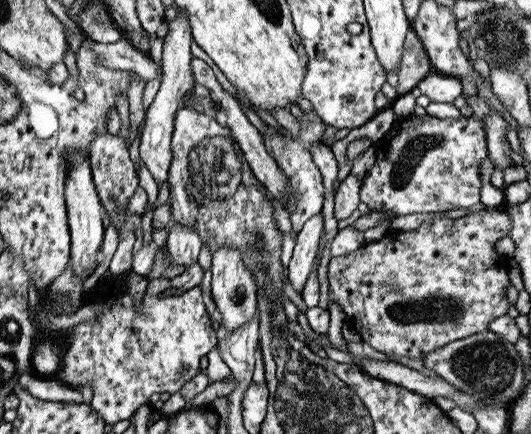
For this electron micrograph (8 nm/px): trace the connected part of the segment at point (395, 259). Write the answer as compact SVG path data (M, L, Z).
M494 209L478 215L464 215L460 219L436 219L420 225L418 229L396 233L388 231L376 243L366 243L354 253L344 257L332 257L328 263L328 289L330 303L338 301L346 313L348 323L372 349L388 355L424 357L434 349L482 333L488 323L508 313L504 289L508 287L508 267L500 253L496 253L496 241L510 231L510 219L506 209Z

